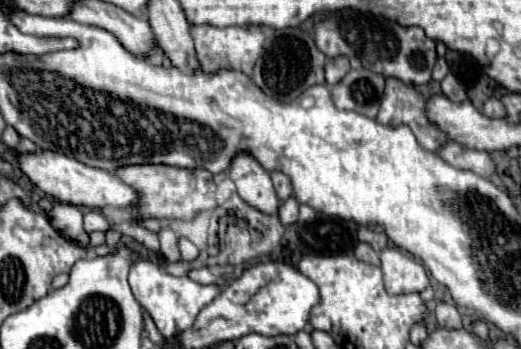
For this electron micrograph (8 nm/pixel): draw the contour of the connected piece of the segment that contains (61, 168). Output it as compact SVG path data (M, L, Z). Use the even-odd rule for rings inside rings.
M38 150L38 152L24 152L16 156L20 170L30 178L32 184L36 184L42 192L48 196L54 196L60 202L68 202L74 206L90 206L90 208L132 208L136 202L134 188L126 186L122 180L116 178L116 174L108 170L100 170L94 166L84 166L82 162L76 162L76 158L68 158L66 154L54 152L54 150Z

